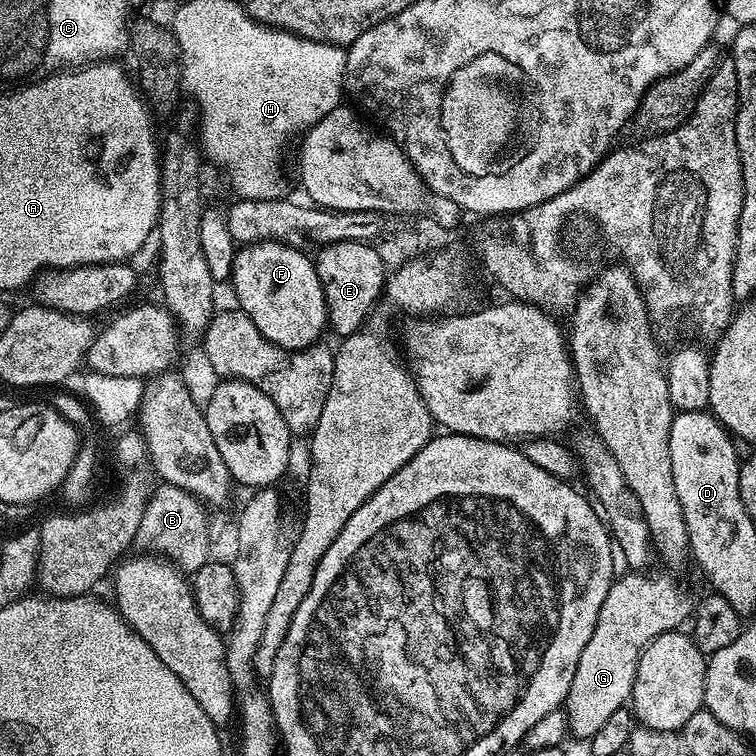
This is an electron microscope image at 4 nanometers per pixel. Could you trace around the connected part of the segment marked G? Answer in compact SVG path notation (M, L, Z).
M629 570L613 579L610 594L602 602L594 634L590 634L590 642L586 642L582 658L578 658L578 670L568 691L566 711L573 737L598 734L606 718L631 701L641 651L662 633L677 631L680 623L693 615L694 600L688 597L687 590L680 588L674 577L652 571Z

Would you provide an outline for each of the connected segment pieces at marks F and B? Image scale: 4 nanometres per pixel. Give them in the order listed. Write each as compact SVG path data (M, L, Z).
M278 242L241 247L232 267L230 285L236 291L239 311L245 312L260 333L287 352L313 347L329 327L328 307L313 257L307 251Z
M161 483L153 491L146 514L142 514L142 526L139 539L144 540L145 549L159 552L178 562L185 573L197 572L213 555L212 532L208 529L208 516L205 505L196 497L190 495L173 484Z

